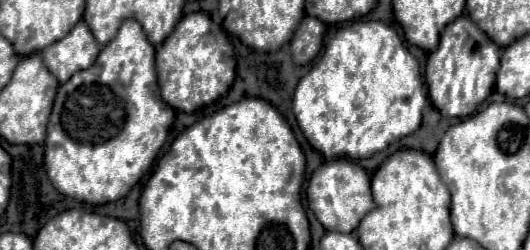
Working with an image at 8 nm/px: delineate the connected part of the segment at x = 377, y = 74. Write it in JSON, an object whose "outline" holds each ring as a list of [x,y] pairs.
{"outline":[[[356,20],[336,32],[312,70],[300,80],[292,100],[292,112],[306,140],[324,158],[362,160],[386,150],[392,142],[418,130],[422,122],[422,108],[426,104],[426,90],[416,58],[408,52],[398,32],[376,20]]]}

